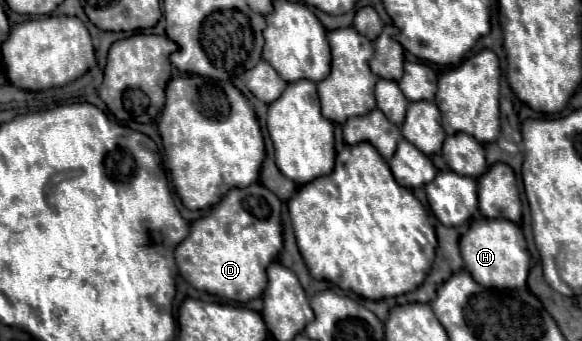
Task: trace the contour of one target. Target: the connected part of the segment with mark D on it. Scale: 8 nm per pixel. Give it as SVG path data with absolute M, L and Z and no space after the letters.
M253 184L243 190L229 190L223 202L211 212L191 224L189 236L175 248L179 274L197 290L247 302L263 294L267 286L265 268L272 263L283 248L279 200L269 196L269 190Z

